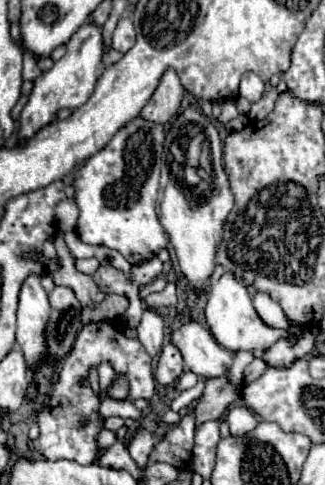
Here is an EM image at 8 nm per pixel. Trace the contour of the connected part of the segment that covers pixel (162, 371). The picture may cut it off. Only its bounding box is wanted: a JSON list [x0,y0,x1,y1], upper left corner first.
[154,343,184,385]

